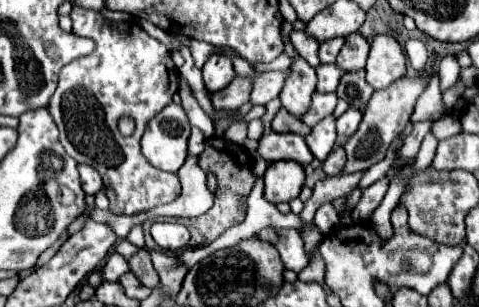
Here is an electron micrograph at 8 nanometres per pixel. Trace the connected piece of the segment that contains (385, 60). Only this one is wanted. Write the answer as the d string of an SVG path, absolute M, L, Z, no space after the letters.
M375 35L367 59L367 81L373 89L385 89L407 71L401 45L389 35Z

